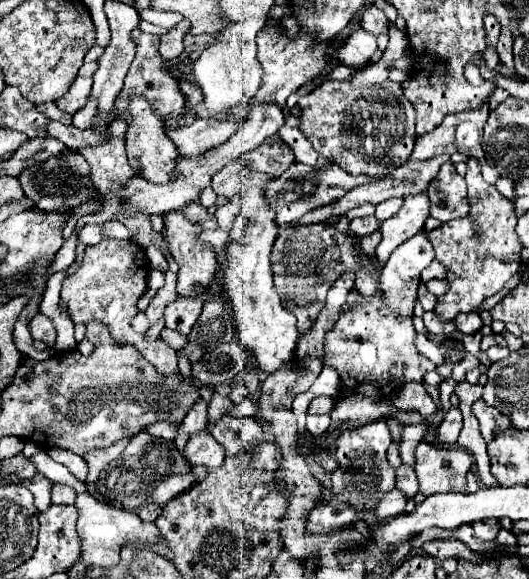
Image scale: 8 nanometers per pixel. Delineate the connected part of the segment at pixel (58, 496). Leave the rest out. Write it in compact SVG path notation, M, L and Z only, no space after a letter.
M53 485L51 489L51 501L55 505L73 505L75 501L75 489L69 485Z

